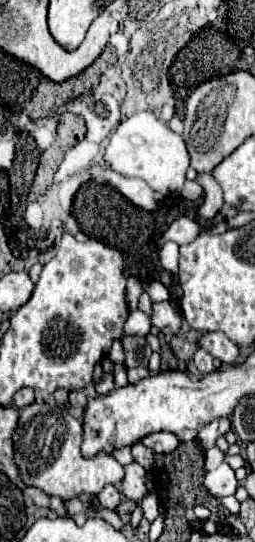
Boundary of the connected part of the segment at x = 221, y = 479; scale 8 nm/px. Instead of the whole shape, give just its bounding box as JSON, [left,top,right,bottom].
[204,463,238,497]

